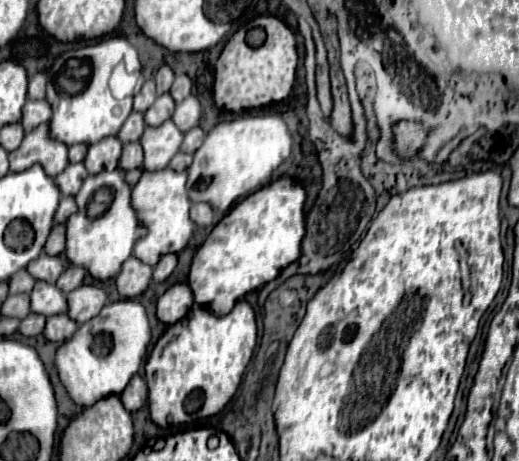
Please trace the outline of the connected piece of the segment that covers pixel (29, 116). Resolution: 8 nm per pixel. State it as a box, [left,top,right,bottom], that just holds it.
[20,99,52,131]

